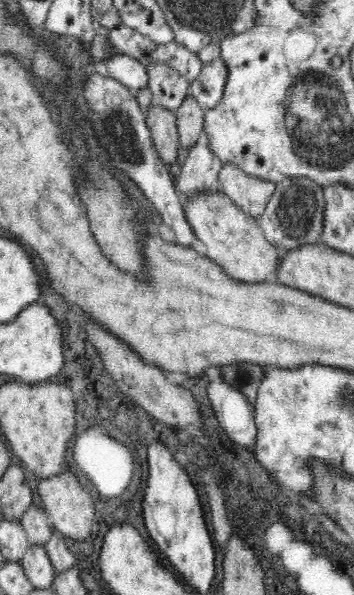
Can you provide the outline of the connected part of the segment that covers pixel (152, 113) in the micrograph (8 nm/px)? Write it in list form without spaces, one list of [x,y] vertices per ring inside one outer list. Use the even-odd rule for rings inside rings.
[[[152,104],[147,111],[147,126],[162,161],[171,167],[179,154],[179,135],[175,114]]]

